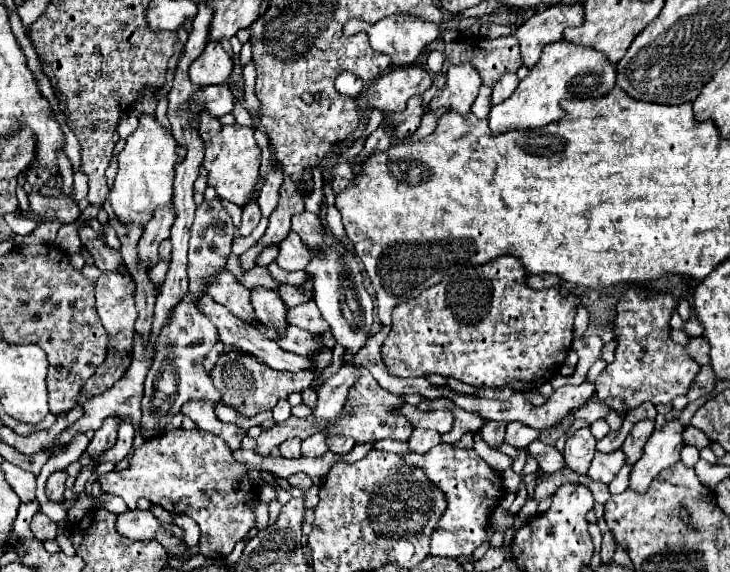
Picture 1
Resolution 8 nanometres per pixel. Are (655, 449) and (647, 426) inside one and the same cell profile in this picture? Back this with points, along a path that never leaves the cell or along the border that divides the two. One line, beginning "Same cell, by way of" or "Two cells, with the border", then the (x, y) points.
Two cells, with the border (633, 466), (643, 456), (645, 445), (647, 444), (647, 441), (651, 438), (651, 435), (653, 434), (654, 430)

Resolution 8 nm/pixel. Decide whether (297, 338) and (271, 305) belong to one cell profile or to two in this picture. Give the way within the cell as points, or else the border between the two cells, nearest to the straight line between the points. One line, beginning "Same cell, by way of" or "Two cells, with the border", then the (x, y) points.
Two cells, with the border (256, 320), (264, 323), (264, 326), (276, 330), (278, 334), (284, 334), (288, 325)

